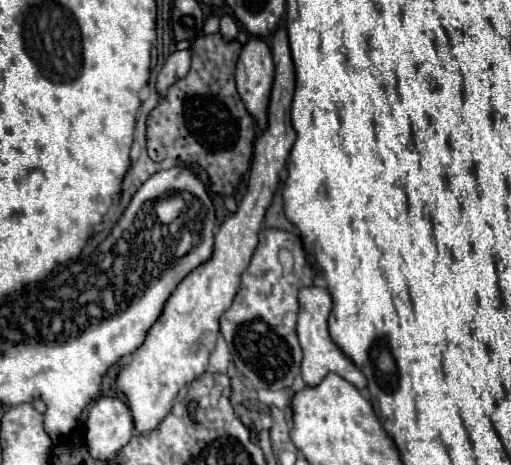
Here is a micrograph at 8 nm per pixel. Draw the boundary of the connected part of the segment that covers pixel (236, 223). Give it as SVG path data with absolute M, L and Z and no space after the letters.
M277 28L271 50L275 60L275 82L269 104L269 126L255 142L247 194L243 196L237 212L229 216L215 234L215 248L211 258L181 280L181 284L165 302L161 316L149 328L145 342L119 370L117 386L129 400L135 418L135 430L139 434L151 432L173 408L179 390L207 370L209 356L219 334L219 318L231 306L231 300L239 288L241 274L257 248L257 234L265 218L265 210L271 204L273 192L279 184L279 172L293 148L295 130L291 126L291 102L295 92L295 66L291 60L285 28Z

